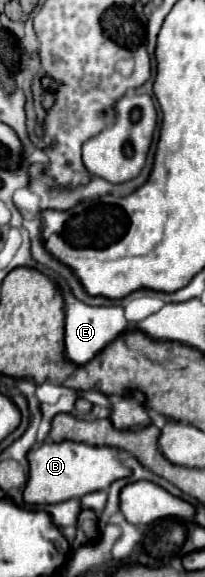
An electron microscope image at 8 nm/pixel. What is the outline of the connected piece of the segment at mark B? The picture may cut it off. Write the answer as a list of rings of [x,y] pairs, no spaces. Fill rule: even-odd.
[[[61,441],[61,443],[41,443],[27,453],[29,461],[29,479],[23,489],[25,503],[61,503],[73,497],[83,497],[93,491],[107,489],[115,479],[129,477],[131,471],[115,459],[117,449],[113,447],[95,447],[87,443]]]

